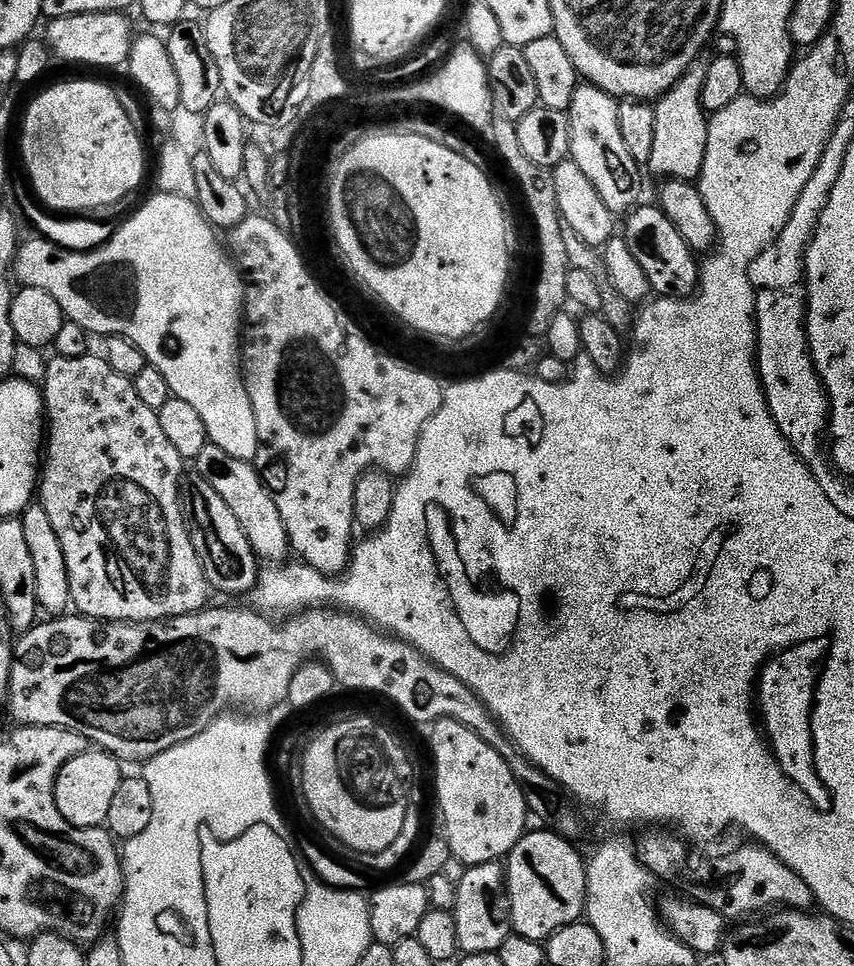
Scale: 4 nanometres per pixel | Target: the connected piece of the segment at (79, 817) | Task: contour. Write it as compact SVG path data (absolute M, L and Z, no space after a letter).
M89 750L70 758L56 775L54 802L56 812L66 818L69 828L99 829L106 825L106 813L110 810L114 793L122 779L121 761L111 752Z

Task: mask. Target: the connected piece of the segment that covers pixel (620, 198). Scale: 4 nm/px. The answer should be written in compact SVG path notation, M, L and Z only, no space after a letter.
M584 82L577 87L566 113L570 126L570 158L580 167L582 174L586 174L586 178L590 178L590 182L594 184L594 190L598 190L598 198L602 198L602 202L613 214L624 214L637 207L636 179L639 178L641 172L634 162L634 158L630 158L630 150L626 150L622 130L618 130L619 109L617 97L606 94L593 84Z

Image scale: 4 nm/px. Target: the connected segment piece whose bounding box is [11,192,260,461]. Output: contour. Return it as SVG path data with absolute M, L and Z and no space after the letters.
M160 192L155 195L150 197L121 228L119 225L101 248L93 248L90 252L72 252L68 248L61 248L60 245L53 244L51 240L45 240L43 238L28 240L25 244L23 241L16 249L16 259L12 261L11 271L14 273L17 281L19 281L18 279L24 280L20 281L23 287L46 290L46 294L52 295L54 302L58 302L58 306L62 306L65 317L74 321L78 326L82 326L84 331L93 337L121 336L130 342L134 342L134 346L138 346L138 350L142 350L145 361L151 367L156 368L158 374L162 374L162 378L166 378L169 393L175 399L194 406L194 410L201 416L202 422L206 422L206 434L208 435L209 444L218 446L218 450L230 454L230 458L242 458L243 460L255 461L258 450L260 449L258 422L254 422L254 406L250 406L250 394L244 385L242 360L238 355L238 333L242 328L241 273L237 271L233 261L226 255L221 241L220 244L216 241L217 233L214 231L212 225L205 220L204 215L200 213L200 208L196 205L195 200L187 200L181 196L166 194L165 192Z

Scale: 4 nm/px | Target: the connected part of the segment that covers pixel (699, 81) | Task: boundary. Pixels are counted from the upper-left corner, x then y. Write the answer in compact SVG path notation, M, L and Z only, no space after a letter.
M693 63L671 89L654 104L654 147L647 171L669 180L699 181L704 161L706 113L700 106L700 91L704 85L704 68Z

